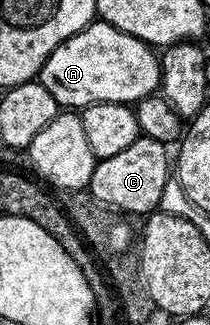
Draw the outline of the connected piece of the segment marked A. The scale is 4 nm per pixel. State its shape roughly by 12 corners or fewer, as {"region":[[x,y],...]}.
{"region":[[93,20],[47,57],[37,81],[63,108],[138,104],[161,58]]}

